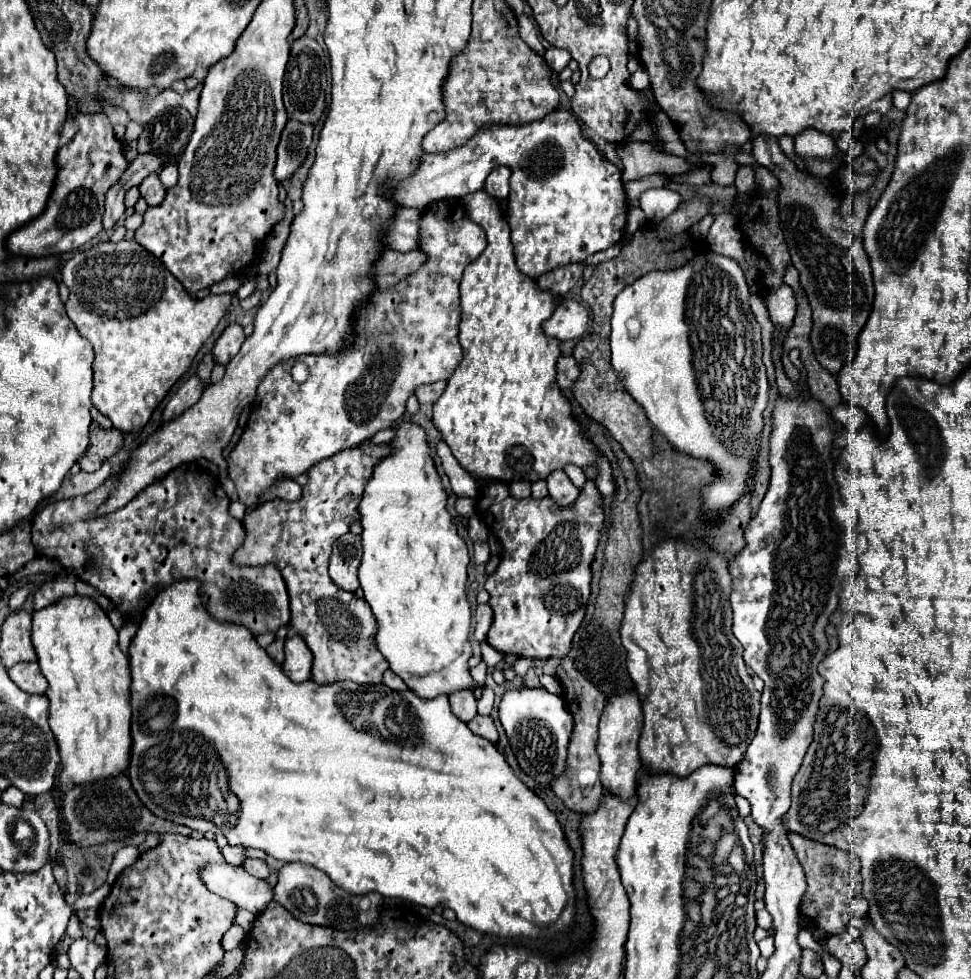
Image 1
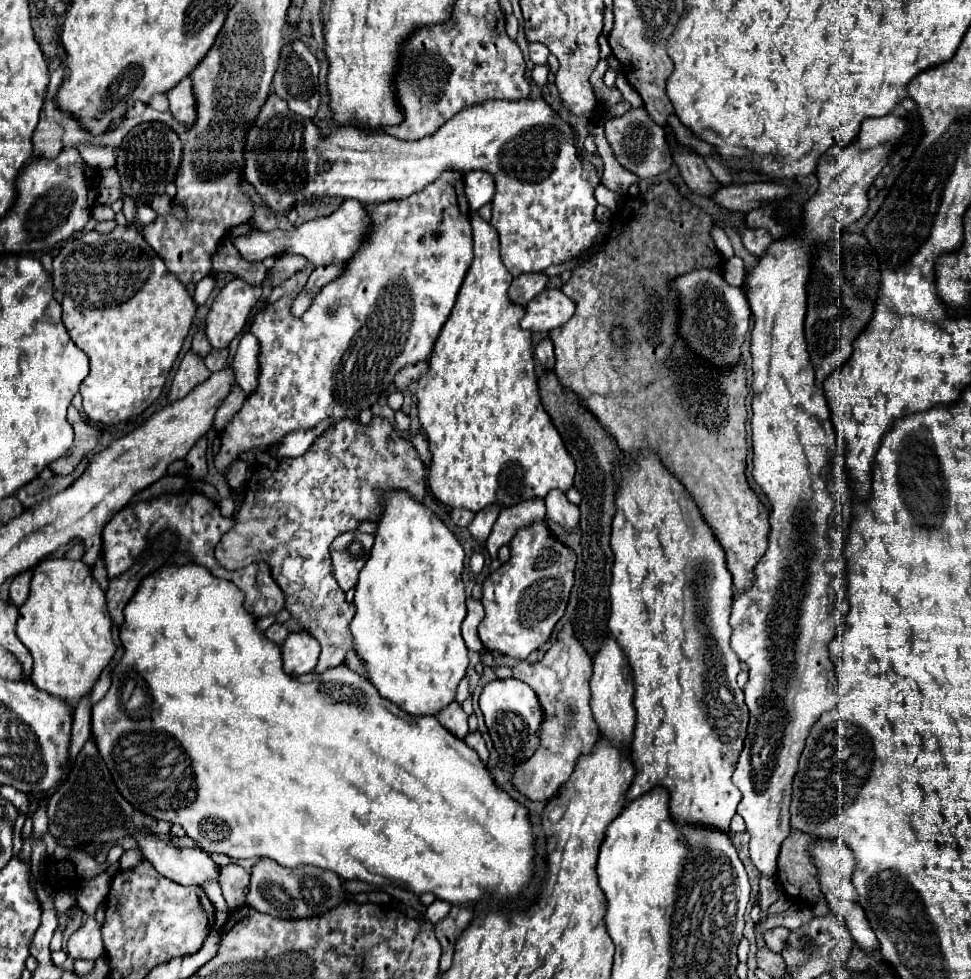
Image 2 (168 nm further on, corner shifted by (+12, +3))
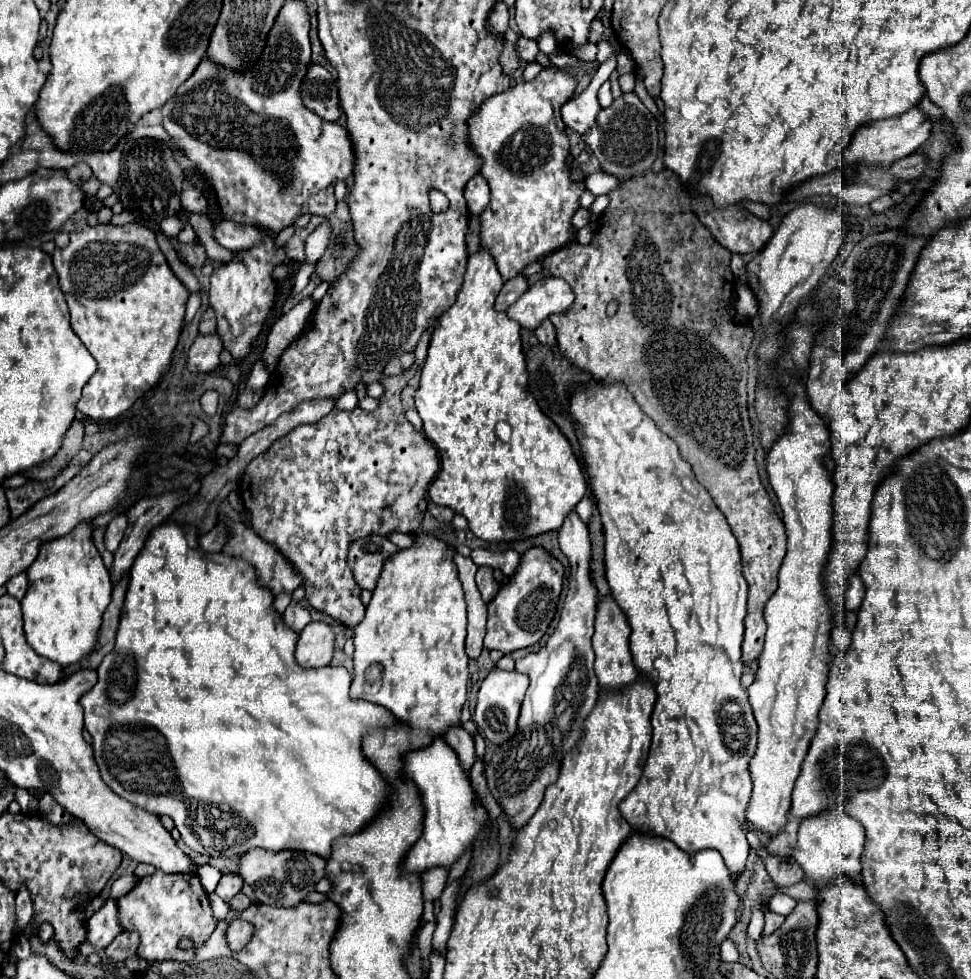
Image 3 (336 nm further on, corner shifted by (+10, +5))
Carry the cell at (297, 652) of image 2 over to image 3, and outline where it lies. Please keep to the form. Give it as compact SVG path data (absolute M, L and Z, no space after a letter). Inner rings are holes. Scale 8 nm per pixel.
M310 622L296 642L296 662L302 668L328 666L334 650L334 632L324 622Z

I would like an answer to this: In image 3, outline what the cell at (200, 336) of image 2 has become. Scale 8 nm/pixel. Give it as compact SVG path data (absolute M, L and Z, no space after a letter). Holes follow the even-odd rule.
M208 308L200 320L200 334L214 334L216 332L216 316L214 310Z

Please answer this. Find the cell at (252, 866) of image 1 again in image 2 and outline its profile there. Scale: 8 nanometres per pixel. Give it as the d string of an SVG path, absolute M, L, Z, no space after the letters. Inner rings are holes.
M228 864L220 870L218 884L228 908L234 910L244 904L244 888L250 884L250 874L238 864Z

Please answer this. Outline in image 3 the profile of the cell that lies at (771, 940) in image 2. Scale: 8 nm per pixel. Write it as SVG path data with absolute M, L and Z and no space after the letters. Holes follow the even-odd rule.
M766 910L766 926L764 926L764 932L766 932L766 936L770 936L772 932L776 932L780 926L782 926L782 916L780 914L774 914L774 912L770 912L770 910Z

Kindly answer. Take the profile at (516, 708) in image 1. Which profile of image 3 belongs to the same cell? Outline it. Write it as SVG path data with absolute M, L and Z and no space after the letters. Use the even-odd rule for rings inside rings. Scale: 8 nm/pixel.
M494 668L482 682L478 690L478 704L476 704L476 714L474 720L478 724L478 730L496 746L508 742L516 732L518 732L518 718L520 718L520 708L522 700L528 688L528 676L520 672L506 672Z

